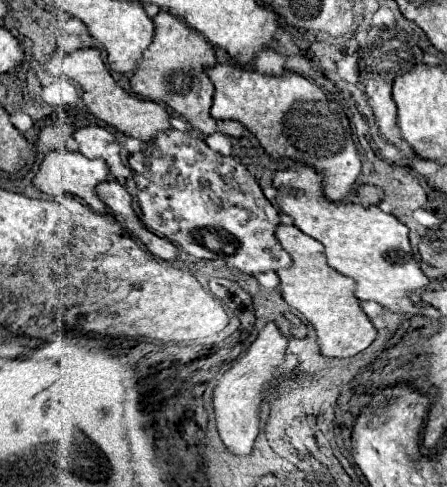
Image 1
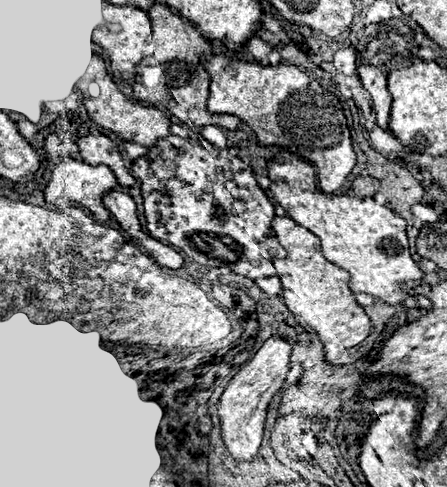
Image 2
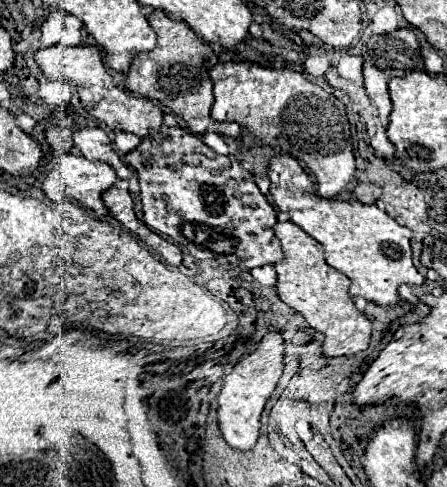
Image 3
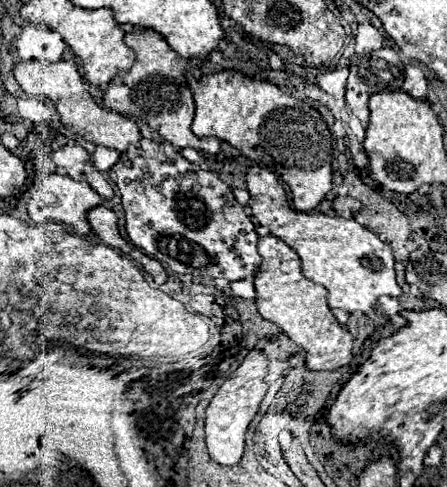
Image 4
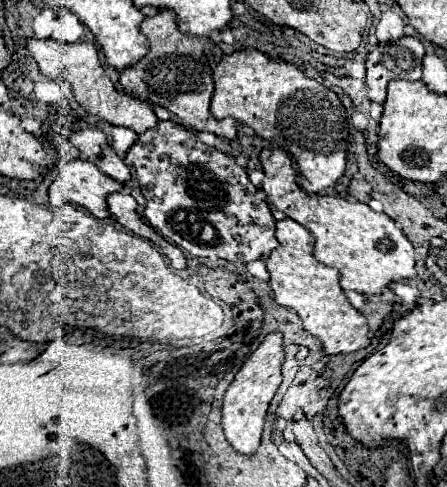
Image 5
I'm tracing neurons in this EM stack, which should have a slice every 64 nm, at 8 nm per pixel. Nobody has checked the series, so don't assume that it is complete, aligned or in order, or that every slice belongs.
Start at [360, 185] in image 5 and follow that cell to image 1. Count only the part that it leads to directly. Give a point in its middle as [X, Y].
[370, 196]

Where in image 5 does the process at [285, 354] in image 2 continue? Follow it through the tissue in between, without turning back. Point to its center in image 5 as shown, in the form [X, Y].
[244, 407]

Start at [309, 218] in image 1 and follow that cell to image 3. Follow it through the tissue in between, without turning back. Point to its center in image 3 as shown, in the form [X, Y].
[363, 242]

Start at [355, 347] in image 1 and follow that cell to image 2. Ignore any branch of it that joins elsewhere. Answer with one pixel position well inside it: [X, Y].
[320, 290]

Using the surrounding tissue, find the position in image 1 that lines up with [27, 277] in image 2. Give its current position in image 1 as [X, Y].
[23, 270]

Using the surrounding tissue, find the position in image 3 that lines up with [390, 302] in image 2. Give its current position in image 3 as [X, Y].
[394, 309]

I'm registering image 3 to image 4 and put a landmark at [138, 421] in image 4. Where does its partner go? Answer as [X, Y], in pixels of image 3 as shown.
[154, 404]

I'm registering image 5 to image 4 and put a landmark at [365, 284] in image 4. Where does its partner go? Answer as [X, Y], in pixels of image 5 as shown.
[382, 269]

